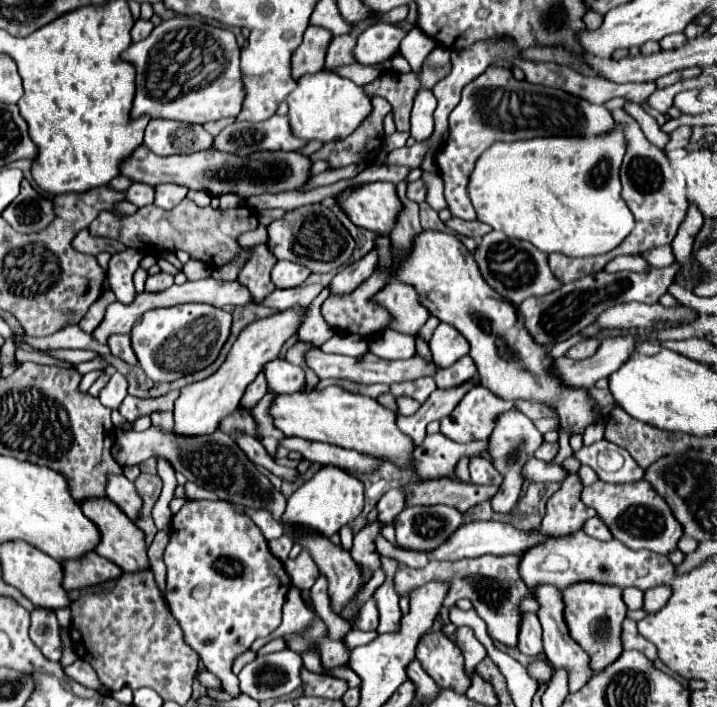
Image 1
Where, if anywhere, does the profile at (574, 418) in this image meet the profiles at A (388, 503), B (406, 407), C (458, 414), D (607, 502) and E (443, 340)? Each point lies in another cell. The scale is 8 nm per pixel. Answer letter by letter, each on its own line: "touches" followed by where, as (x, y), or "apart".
A: apart
B: apart
C: touches (495, 393)
D: apart
E: touches (459, 334)

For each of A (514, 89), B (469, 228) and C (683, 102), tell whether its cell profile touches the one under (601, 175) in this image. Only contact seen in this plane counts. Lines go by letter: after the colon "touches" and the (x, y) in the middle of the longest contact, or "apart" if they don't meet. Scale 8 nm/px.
A: touches (521, 139)
B: touches (485, 222)
C: apart

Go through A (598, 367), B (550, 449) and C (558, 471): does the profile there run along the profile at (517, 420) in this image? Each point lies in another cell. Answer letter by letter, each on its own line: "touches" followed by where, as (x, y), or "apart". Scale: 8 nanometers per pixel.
A: apart
B: touches (538, 448)
C: touches (521, 469)

